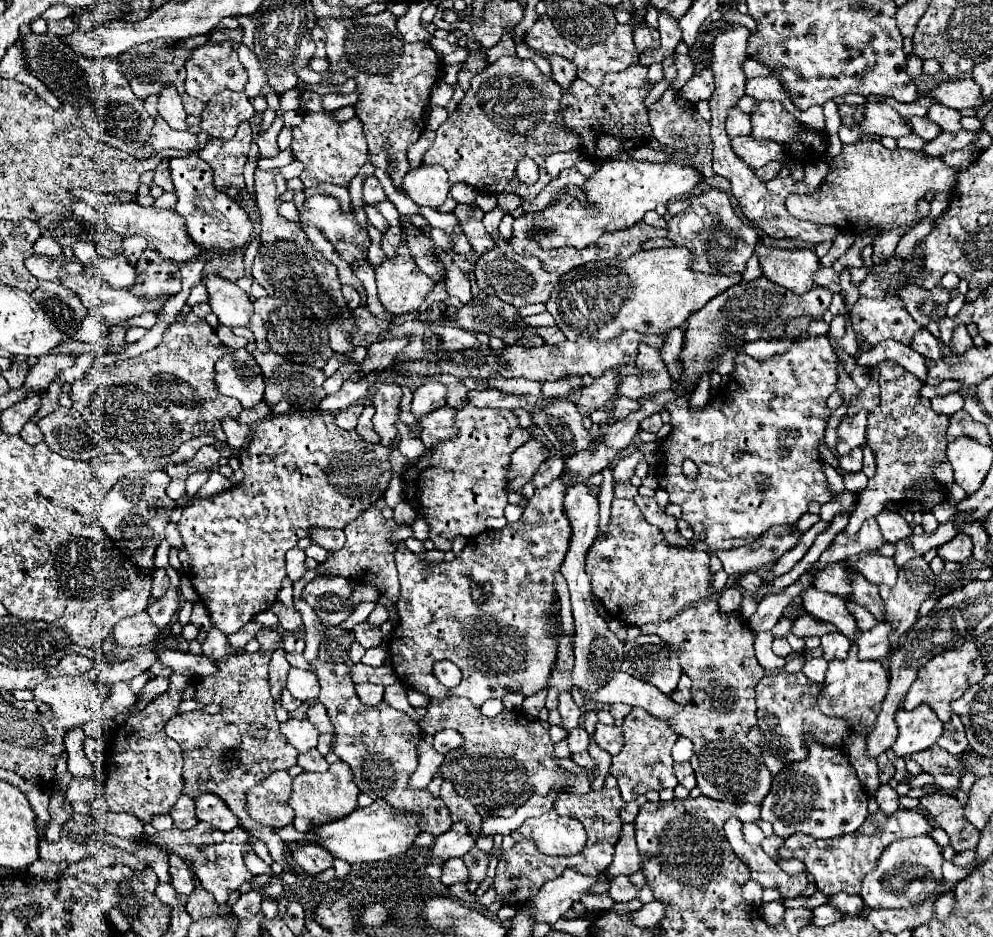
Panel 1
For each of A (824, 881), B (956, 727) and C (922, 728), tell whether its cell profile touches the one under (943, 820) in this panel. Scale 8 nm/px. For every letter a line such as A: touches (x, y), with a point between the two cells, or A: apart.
A: touches (928, 816)
B: apart
C: apart

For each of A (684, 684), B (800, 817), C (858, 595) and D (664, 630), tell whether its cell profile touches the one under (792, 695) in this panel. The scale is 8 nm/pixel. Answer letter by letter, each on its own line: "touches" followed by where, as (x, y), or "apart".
A: apart
B: touches (796, 762)
C: apart
D: touches (754, 726)

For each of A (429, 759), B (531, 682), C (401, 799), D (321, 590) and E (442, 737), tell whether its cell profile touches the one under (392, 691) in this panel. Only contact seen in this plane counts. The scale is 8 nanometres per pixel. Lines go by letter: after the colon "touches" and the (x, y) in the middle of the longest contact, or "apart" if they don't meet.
A: apart
B: touches (403, 683)
C: touches (400, 710)
D: apart
E: apart

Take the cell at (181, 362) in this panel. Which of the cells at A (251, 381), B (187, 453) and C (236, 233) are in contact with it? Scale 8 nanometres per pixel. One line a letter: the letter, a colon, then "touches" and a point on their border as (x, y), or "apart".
A: touches (218, 388)
B: touches (198, 436)
C: apart

